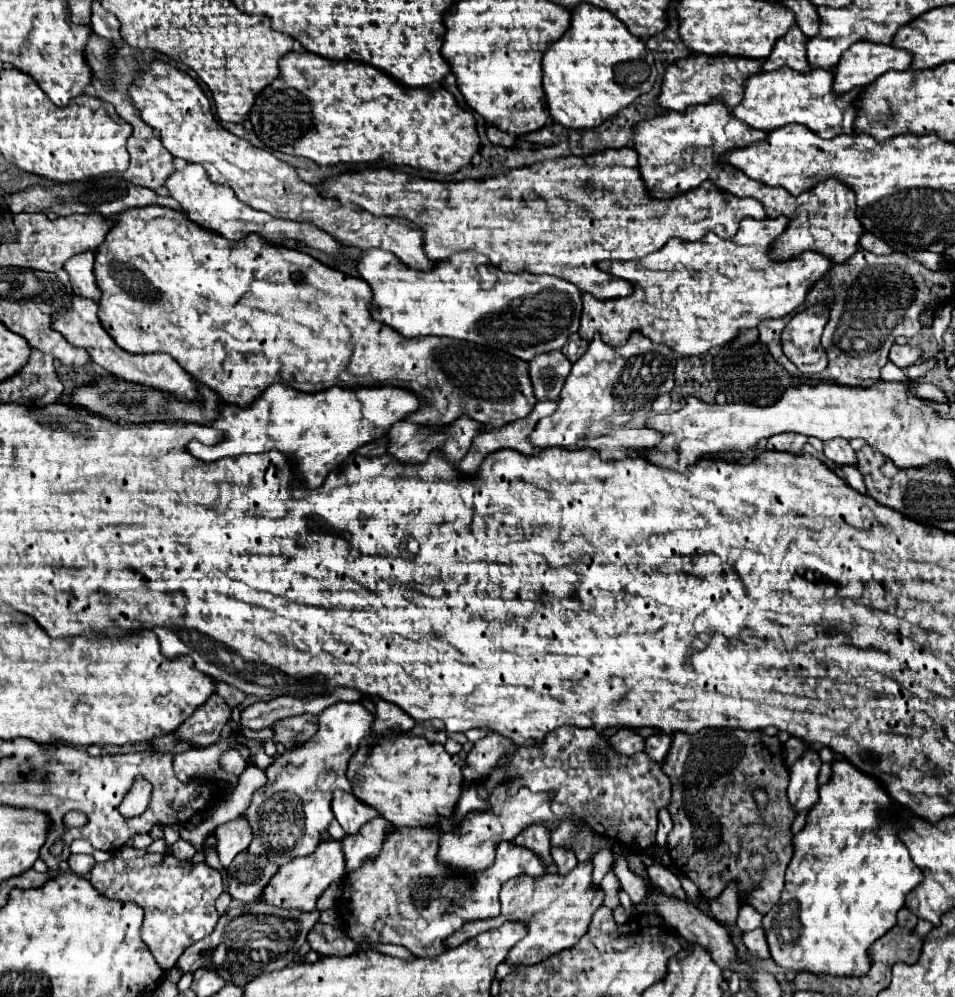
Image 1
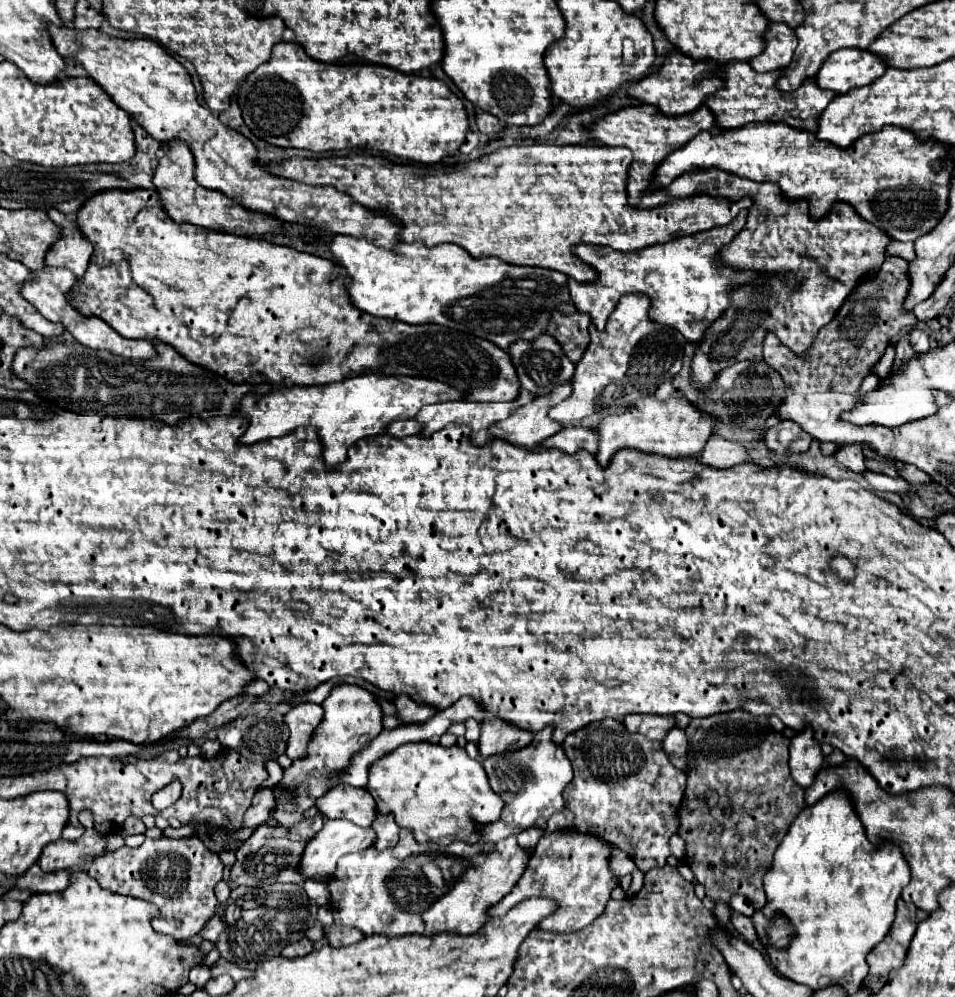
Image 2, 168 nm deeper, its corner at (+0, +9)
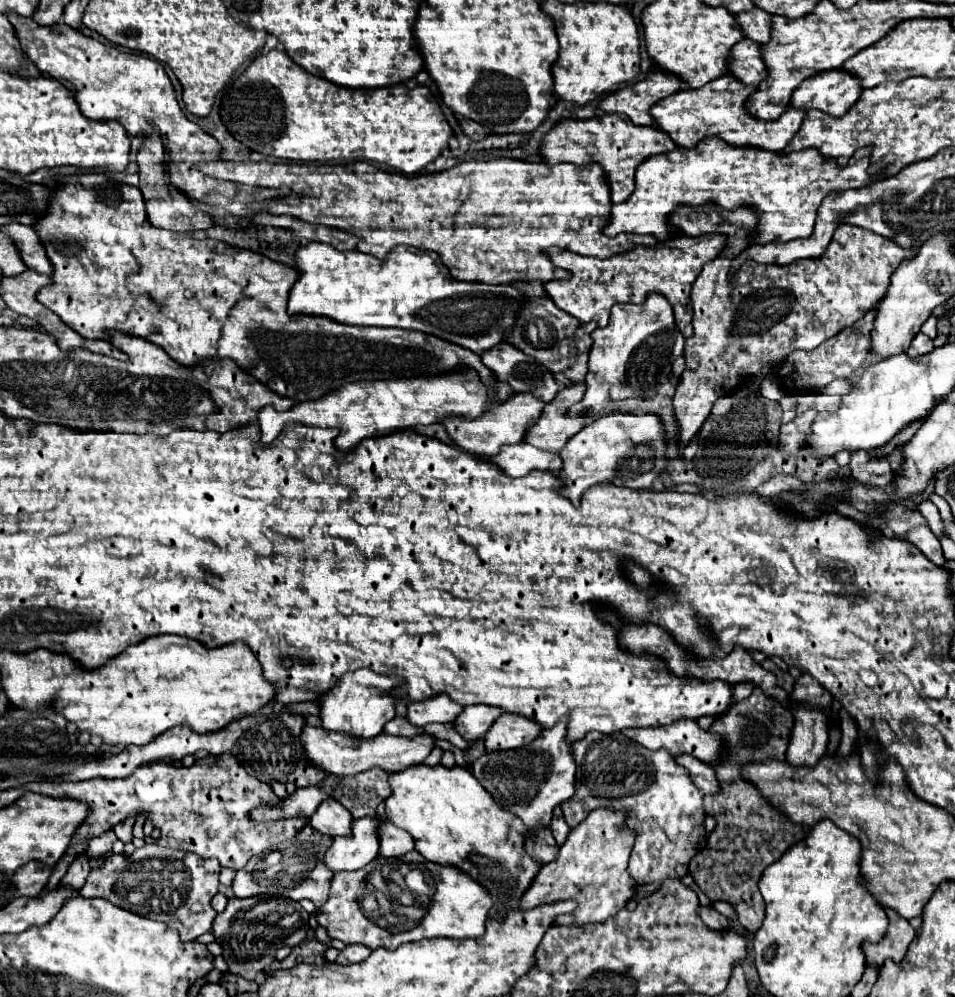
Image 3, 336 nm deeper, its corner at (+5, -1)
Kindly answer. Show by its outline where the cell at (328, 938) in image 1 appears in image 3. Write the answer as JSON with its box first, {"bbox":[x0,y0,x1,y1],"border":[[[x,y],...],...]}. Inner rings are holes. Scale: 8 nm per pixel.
{"bbox":[336,945,372,965],"border":[[[348,945],[344,951],[340,951],[336,963],[338,965],[350,965],[350,963],[362,963],[372,953],[366,945]]]}

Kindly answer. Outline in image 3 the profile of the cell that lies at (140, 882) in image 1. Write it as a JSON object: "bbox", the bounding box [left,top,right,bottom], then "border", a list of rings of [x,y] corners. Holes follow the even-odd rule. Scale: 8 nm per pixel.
{"bbox":[78,845,220,941],"border":[[[156,845],[148,847],[138,849],[134,855],[108,855],[102,865],[90,871],[78,893],[82,897],[102,897],[116,907],[154,921],[162,921],[178,929],[182,941],[194,941],[202,933],[210,931],[216,917],[210,899],[218,893],[220,863],[216,859],[202,859],[186,851],[164,849]]]}

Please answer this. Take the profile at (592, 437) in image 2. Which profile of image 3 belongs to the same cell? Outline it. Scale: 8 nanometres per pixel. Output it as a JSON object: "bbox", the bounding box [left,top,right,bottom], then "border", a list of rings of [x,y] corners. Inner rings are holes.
{"bbox":[482,443,562,477],"border":[[[528,443],[518,445],[506,445],[500,447],[500,451],[492,457],[482,457],[506,471],[510,477],[522,477],[530,471],[552,471],[558,473],[562,469],[562,459],[550,451],[538,451],[536,447],[530,447]]]}

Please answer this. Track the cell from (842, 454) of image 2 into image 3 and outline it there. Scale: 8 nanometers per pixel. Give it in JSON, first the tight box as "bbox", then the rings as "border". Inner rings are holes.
{"bbox":[850,451,894,487],"border":[[[854,451],[850,461],[852,475],[858,483],[868,487],[886,487],[894,479],[894,471],[886,459],[868,459],[866,451]]]}

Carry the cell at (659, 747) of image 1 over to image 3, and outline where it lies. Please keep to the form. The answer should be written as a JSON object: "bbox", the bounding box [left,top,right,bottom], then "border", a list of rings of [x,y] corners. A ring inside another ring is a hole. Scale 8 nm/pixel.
{"bbox":[676,755,718,795],"border":[[[680,755],[676,757],[676,761],[690,769],[690,777],[694,781],[694,785],[704,793],[704,795],[714,795],[714,791],[718,791],[718,779],[714,775],[714,767],[706,767],[706,763],[700,763],[698,759],[690,757],[690,755]]]}

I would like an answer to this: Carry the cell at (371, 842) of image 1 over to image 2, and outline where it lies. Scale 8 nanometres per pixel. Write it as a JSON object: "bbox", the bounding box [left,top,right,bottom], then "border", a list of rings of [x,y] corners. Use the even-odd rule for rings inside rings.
{"bbox":[371,815,399,849],"border":[[[381,815],[375,819],[375,825],[371,825],[373,831],[377,833],[377,839],[373,843],[375,849],[387,849],[387,847],[395,847],[399,841],[399,825],[395,825],[395,819],[391,819],[389,815]]]}

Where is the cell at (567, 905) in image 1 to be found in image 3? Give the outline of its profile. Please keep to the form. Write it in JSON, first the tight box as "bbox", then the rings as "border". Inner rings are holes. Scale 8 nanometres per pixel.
{"bbox":[522,809,638,925],"border":[[[594,809],[582,823],[578,823],[570,831],[566,843],[560,847],[558,859],[540,869],[532,887],[522,897],[522,909],[532,909],[532,907],[538,907],[542,903],[574,899],[578,903],[578,907],[568,915],[560,915],[556,925],[586,925],[586,923],[606,921],[608,917],[612,917],[620,909],[624,909],[626,903],[636,895],[638,881],[634,881],[632,875],[628,873],[628,857],[630,857],[632,847],[634,847],[634,833],[626,827],[626,811],[624,809],[620,809],[620,811]]]}

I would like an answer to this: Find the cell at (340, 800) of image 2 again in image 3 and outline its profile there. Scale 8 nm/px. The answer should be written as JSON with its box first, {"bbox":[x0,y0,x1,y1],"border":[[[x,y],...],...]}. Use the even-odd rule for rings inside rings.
{"bbox":[310,799,352,835],"border":[[[326,799],[322,805],[318,805],[318,811],[310,817],[310,825],[320,831],[322,835],[350,835],[352,815],[348,809],[344,809],[336,799]]]}

